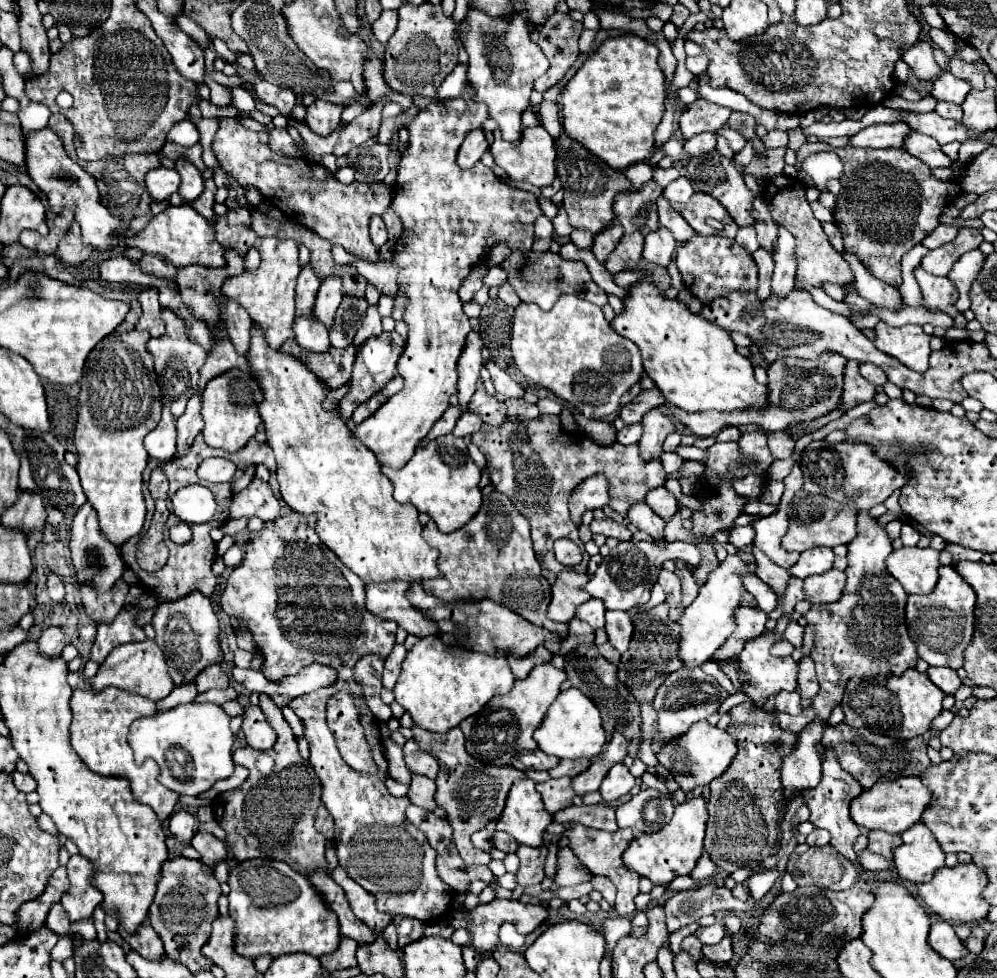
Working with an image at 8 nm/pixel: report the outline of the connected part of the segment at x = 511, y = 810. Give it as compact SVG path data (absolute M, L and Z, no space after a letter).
M521 779L511 787L511 793L507 797L507 805L503 815L497 821L497 831L509 833L517 843L529 845L529 847L541 847L543 845L543 833L553 823L553 815L545 811L541 795L535 791L535 783L531 779Z

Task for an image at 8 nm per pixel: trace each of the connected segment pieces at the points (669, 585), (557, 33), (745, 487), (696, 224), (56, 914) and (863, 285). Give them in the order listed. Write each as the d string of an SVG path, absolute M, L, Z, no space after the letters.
M661 569L659 571L659 577L657 577L657 583L663 587L665 595L667 595L667 603L669 603L669 621L678 621L679 615L681 615L681 581L675 573L667 571L667 569Z
M555 13L547 19L547 23L539 31L539 47L547 55L551 67L539 81L535 81L537 91L547 91L559 83L559 79L573 67L579 57L579 35L583 31L583 23L573 21L569 15Z
M749 473L747 477L735 481L733 487L735 487L737 493L741 493L747 499L759 499L761 489L763 489L763 483L765 483L765 477L757 477L757 475Z
M693 193L693 197L687 203L673 203L673 207L683 215L683 219L699 233L699 235L715 235L717 231L711 229L705 219L713 217L717 221L721 221L725 225L725 229L721 231L725 237L733 239L737 235L737 225L735 221L731 221L729 213L723 209L723 205L719 201L715 201L711 195L707 193Z
M55 903L51 907L51 913L47 915L47 923L45 925L49 929L53 929L57 935L65 935L69 931L71 921L69 921L69 917L67 917L67 913L65 913L65 909L63 909L61 903Z
M843 253L843 257L851 265L851 271L855 275L853 285L863 299L867 299L875 307L883 307L889 311L899 311L903 307L903 297L901 297L899 289L893 289L891 285L885 285L883 281L879 281L871 273L867 273L865 265L861 261L857 261L855 255Z

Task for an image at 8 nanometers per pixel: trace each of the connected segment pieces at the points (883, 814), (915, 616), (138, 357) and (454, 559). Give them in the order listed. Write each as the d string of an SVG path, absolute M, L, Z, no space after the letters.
M901 777L897 781L879 781L879 785L873 785L873 789L863 791L853 803L851 803L851 817L857 825L865 829L881 829L887 833L903 833L915 823L921 821L923 811L931 803L931 789L927 789L919 777Z
M939 567L939 585L929 595L909 595L907 629L917 643L919 657L935 667L959 669L963 665L963 649L973 639L973 609L977 595L955 567Z
M147 333L121 335L117 337L117 345L109 347L109 353L95 353L93 349L81 377L79 419L73 435L79 455L77 473L87 501L97 511L99 531L115 547L141 533L147 511L141 493L141 475L147 467L143 439L155 429L161 417L161 391L153 357L145 349L147 341Z
M493 491L489 497L483 499L483 507L481 511L473 517L473 521L469 521L463 529L451 533L451 535L443 535L437 525L433 521L429 521L423 529L423 539L435 547L439 551L439 559L437 559L437 567L441 577L439 579L431 579L431 581L423 581L421 587L427 593L433 593L441 605L449 605L453 601L465 601L465 599L473 599L473 601L481 601L481 599L491 599L511 611L515 611L517 615L521 615L523 619L527 619L533 625L545 627L545 623L549 623L551 619L547 619L547 605L551 601L551 591L547 579L541 575L541 567L539 561L535 557L535 551L531 547L531 537L529 537L529 523L521 517L521 513L513 507L513 503L503 495Z

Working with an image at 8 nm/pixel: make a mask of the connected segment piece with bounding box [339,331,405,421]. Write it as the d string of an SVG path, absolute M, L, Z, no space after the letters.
M395 331L393 333L381 333L379 337L371 337L367 339L361 347L359 347L359 353L357 353L357 359L355 359L355 365L353 365L353 377L349 381L351 385L351 391L345 395L345 399L339 403L339 413L341 413L341 419L343 421L351 421L351 413L361 405L365 403L367 399L371 399L387 381L393 379L395 375L395 369L397 369L397 361L403 353L403 337L399 337Z

